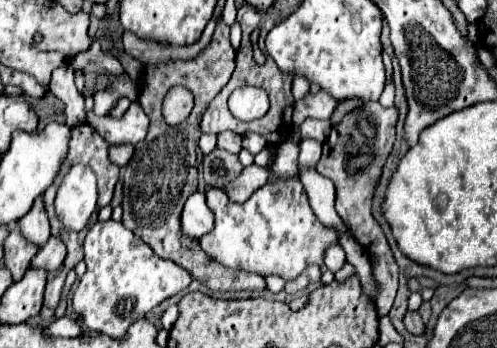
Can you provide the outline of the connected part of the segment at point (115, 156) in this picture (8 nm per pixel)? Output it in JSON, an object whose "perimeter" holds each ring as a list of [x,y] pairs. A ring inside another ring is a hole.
{"perimeter":[[[112,146],[110,148],[110,160],[124,168],[130,162],[130,156],[134,154],[134,146]]]}

